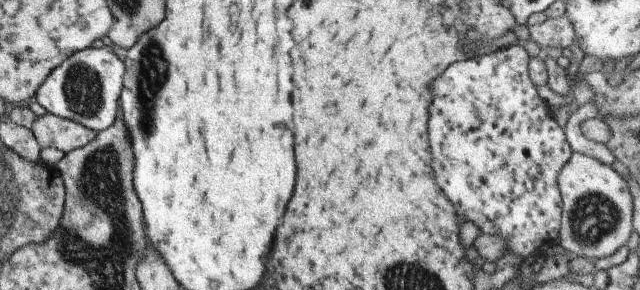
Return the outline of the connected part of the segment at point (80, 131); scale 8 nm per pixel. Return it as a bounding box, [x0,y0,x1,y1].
[31,113,98,153]

